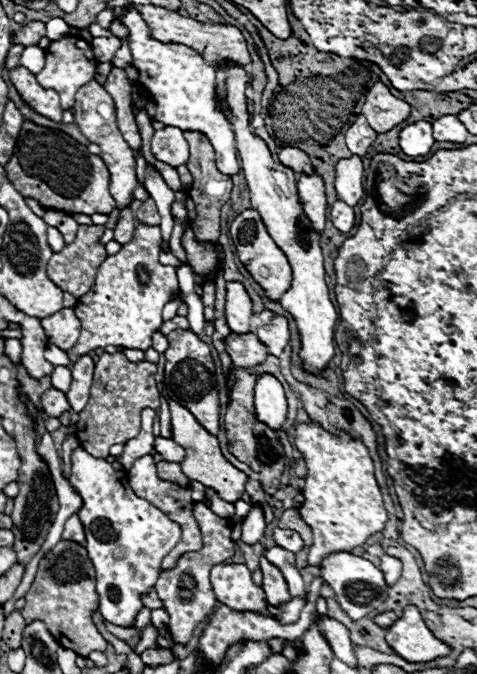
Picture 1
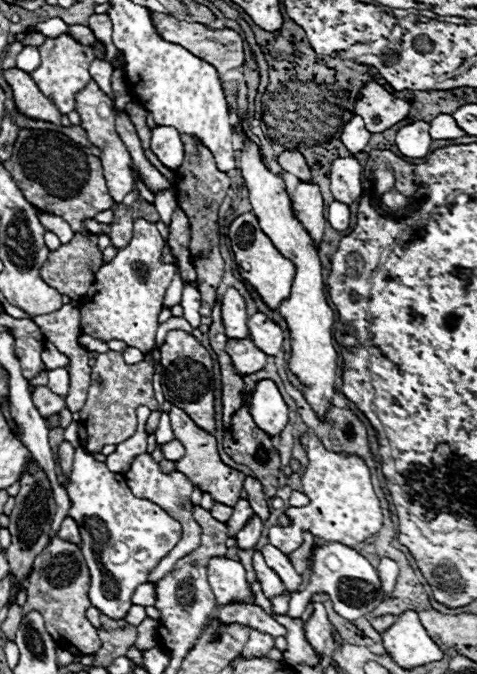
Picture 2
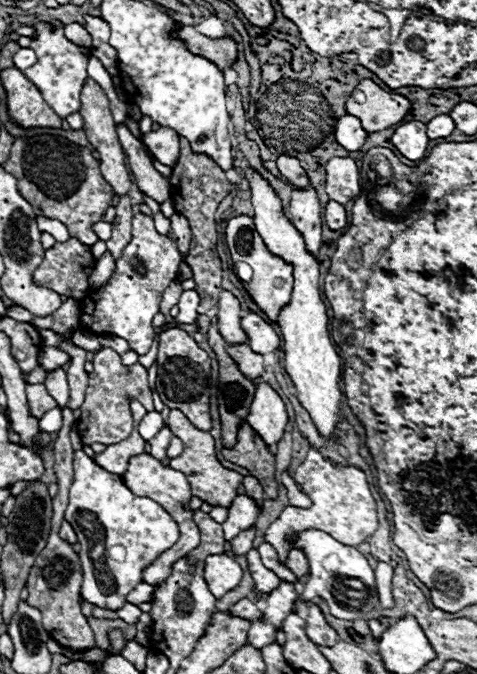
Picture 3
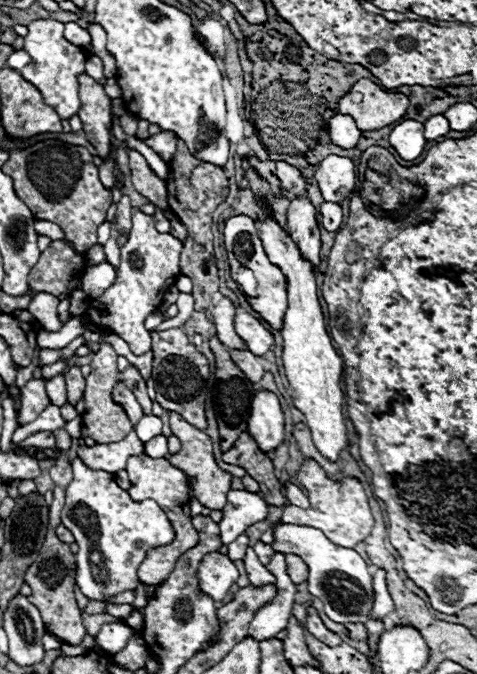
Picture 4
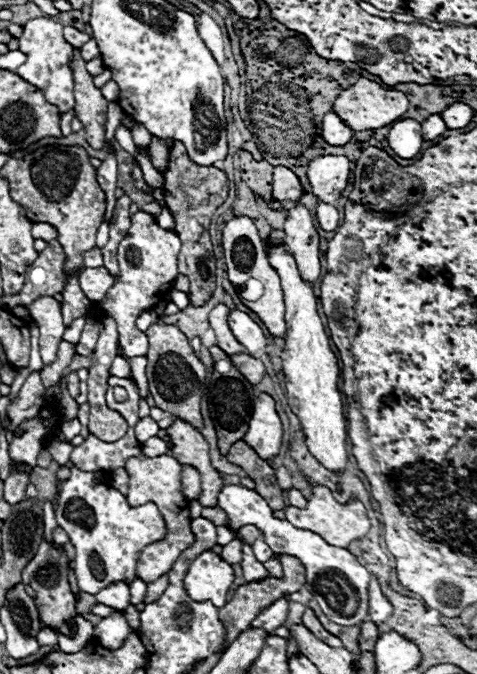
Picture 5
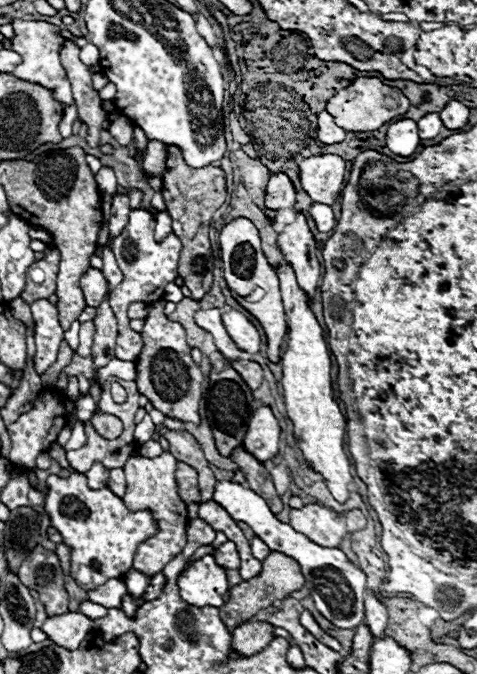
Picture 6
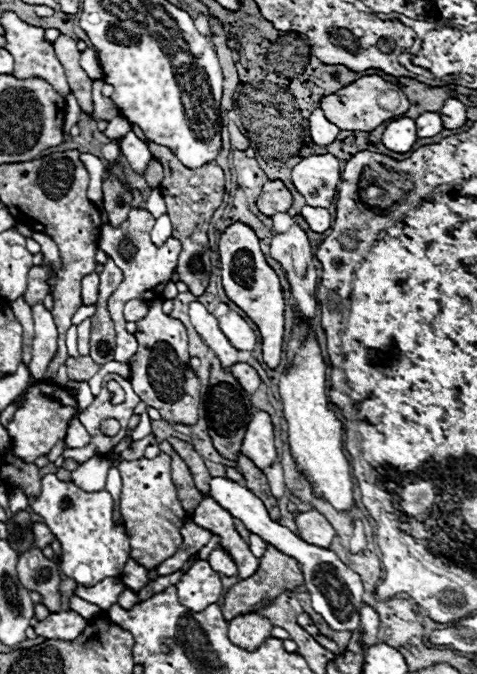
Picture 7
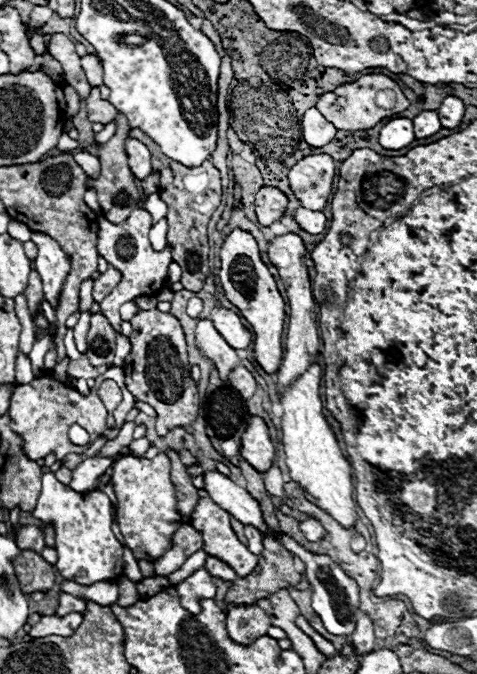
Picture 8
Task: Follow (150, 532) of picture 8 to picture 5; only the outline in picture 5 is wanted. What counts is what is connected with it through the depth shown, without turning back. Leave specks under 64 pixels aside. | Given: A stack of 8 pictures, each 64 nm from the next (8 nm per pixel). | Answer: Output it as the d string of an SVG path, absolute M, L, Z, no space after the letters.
M140 454L140 456L128 458L124 468L130 478L130 490L126 494L130 506L154 502L158 506L158 510L164 514L164 520L168 526L168 538L146 546L136 564L138 578L142 578L144 582L154 582L162 574L168 574L172 564L176 562L176 558L194 544L194 534L190 528L192 520L190 520L190 512L188 512L188 500L182 494L182 478L180 478L182 466L178 466L178 462L174 458L170 458L168 454L156 456L156 458L148 458L148 456Z

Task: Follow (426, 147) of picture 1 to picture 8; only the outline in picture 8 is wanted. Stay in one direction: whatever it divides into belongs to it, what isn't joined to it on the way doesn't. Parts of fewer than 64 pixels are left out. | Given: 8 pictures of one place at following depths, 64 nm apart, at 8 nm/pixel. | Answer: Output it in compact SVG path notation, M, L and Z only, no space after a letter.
M394 118L380 130L380 144L386 150L402 150L414 142L414 124L408 118Z

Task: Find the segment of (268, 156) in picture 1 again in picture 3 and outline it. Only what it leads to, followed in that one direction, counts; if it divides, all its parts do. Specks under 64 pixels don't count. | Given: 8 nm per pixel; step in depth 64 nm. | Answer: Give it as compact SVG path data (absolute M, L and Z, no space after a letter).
M254 168L244 170L244 178L250 184L252 206L254 206L254 222L258 234L264 238L268 250L288 264L294 266L294 288L290 302L280 310L278 324L284 338L284 368L296 386L296 396L300 404L310 412L312 422L316 424L322 436L332 436L338 422L338 402L342 400L342 392L338 386L340 380L340 356L332 344L328 332L328 314L326 304L320 296L320 264L306 250L302 234L294 228L290 218L286 218L282 200L270 186L266 178L262 178Z

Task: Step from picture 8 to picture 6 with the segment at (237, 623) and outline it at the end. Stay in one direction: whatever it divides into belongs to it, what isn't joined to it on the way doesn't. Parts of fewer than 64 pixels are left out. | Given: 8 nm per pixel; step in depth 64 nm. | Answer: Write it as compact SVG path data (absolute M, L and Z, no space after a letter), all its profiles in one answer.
M250 620L232 632L232 650L244 658L254 656L270 642L270 638L274 636L272 630L274 626L268 622Z

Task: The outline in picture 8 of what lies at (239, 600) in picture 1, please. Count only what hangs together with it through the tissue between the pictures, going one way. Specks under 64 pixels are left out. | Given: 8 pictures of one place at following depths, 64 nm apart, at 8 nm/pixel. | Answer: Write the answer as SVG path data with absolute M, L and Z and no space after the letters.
M198 568L192 576L188 576L184 582L174 586L180 602L186 610L190 610L192 614L198 614L202 610L200 600L212 600L216 596L216 584L214 584L214 576L202 568Z

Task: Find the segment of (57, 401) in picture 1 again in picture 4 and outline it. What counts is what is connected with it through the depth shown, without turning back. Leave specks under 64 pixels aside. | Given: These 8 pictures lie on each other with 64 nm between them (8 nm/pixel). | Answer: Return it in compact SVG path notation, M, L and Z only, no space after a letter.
M28 380L26 386L22 388L22 408L20 408L20 422L28 424L32 420L36 420L36 416L48 408L52 402L44 390L44 380Z

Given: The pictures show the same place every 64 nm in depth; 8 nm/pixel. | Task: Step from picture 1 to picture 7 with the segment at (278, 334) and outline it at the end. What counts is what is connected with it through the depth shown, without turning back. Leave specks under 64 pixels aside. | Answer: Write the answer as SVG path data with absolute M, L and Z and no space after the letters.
M228 312L224 316L218 318L218 324L222 328L222 332L226 334L226 338L230 338L230 342L238 348L238 350L248 350L252 352L258 344L256 332L248 326L248 322L236 314L236 312Z

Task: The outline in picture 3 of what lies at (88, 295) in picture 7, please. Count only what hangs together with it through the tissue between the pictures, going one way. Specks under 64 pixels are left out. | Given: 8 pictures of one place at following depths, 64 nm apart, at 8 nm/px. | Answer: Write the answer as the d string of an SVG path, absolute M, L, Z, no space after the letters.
M104 252L104 254L98 258L94 272L90 274L90 288L100 288L100 286L104 286L104 284L110 280L112 270L114 270L114 256L112 256L110 252Z

